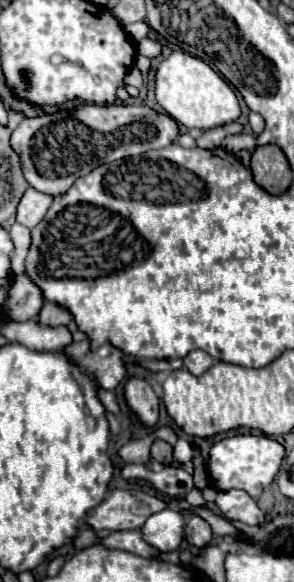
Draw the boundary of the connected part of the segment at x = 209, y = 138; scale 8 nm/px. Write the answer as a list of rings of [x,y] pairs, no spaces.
[[[233,123],[233,125],[225,125],[225,127],[219,127],[219,129],[213,129],[213,131],[205,131],[199,139],[197,139],[197,147],[203,147],[203,149],[215,149],[221,145],[221,141],[227,137],[227,135],[235,135],[235,133],[241,133],[241,125],[239,123]]]

